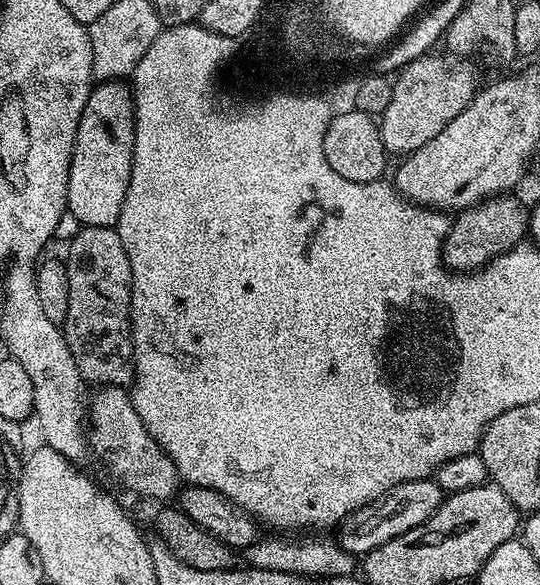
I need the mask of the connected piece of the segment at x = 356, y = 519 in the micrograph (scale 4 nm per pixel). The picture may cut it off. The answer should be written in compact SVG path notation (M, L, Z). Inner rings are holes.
M433 478L404 481L388 489L388 493L384 493L376 501L356 509L347 519L342 520L340 546L349 555L365 557L372 549L400 537L400 533L408 533L408 529L416 529L416 525L424 525L424 521L428 521L428 517L432 517L432 513L440 509L443 498L444 493L440 485L435 483Z

